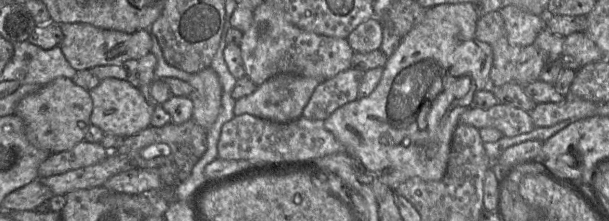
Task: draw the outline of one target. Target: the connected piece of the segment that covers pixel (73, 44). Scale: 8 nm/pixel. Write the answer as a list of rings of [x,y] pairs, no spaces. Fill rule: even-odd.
[[[87,23],[59,24],[64,38],[60,48],[76,71],[91,70],[97,66],[120,65],[131,59],[140,59],[151,53],[152,37],[149,30],[125,33],[97,28]]]

